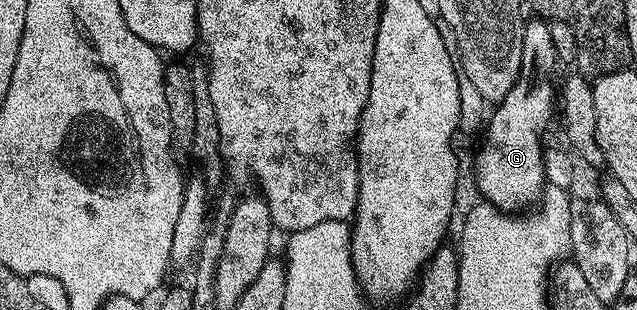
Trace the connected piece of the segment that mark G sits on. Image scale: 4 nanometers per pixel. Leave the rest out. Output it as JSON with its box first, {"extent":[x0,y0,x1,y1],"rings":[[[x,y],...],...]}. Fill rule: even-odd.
{"extent":[475,17,557,212],"rings":[[[539,17],[528,18],[523,24],[521,73],[513,89],[490,112],[481,135],[483,144],[475,155],[475,183],[483,194],[480,196],[499,211],[526,212],[542,196],[545,147],[539,142],[551,123],[551,114],[557,111],[557,87],[551,84],[555,67],[557,60],[548,24]]]}

